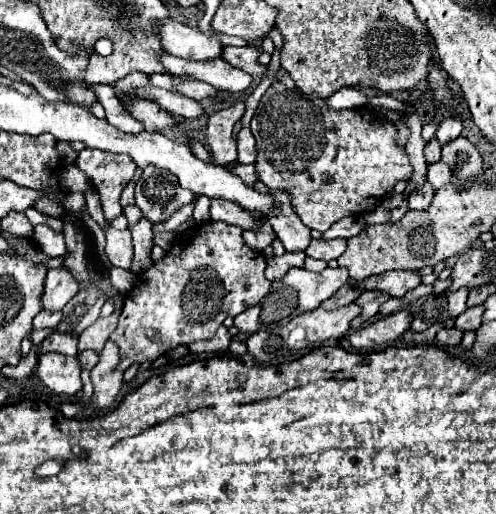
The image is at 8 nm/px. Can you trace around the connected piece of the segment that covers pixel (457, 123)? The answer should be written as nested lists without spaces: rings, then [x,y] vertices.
[[[445,118],[441,124],[439,124],[439,130],[437,130],[437,140],[441,144],[447,144],[449,140],[455,140],[463,130],[463,124],[459,118]]]

